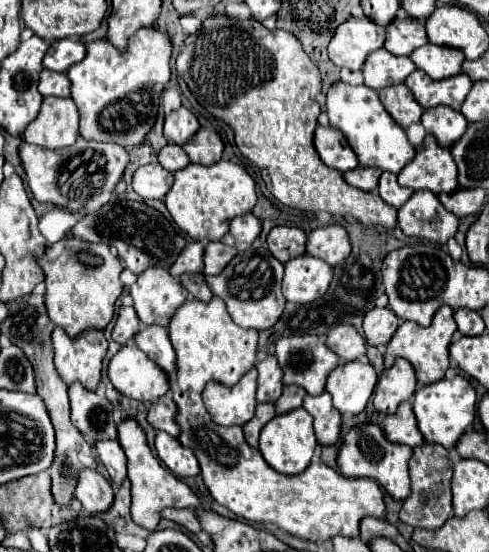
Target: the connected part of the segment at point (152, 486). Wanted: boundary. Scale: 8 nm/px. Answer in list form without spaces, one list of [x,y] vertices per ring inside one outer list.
[[[126,417],[120,421],[118,425],[118,441],[128,457],[128,479],[132,483],[132,519],[134,523],[138,523],[140,527],[154,531],[158,521],[160,521],[160,511],[164,507],[186,507],[186,509],[194,509],[200,505],[198,497],[190,491],[190,487],[186,483],[182,483],[178,477],[174,477],[150,451],[148,441],[146,441],[146,433],[144,429],[138,425],[136,419]]]

